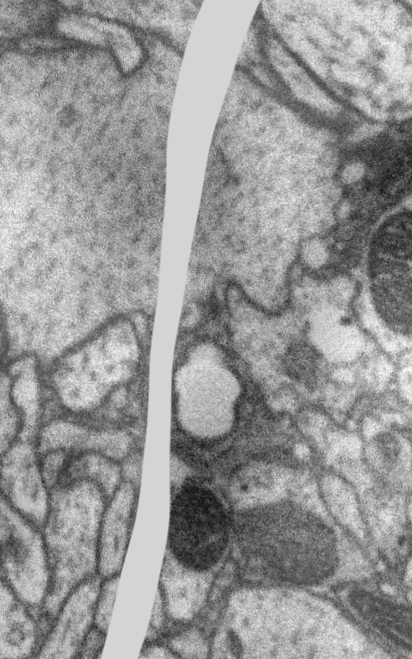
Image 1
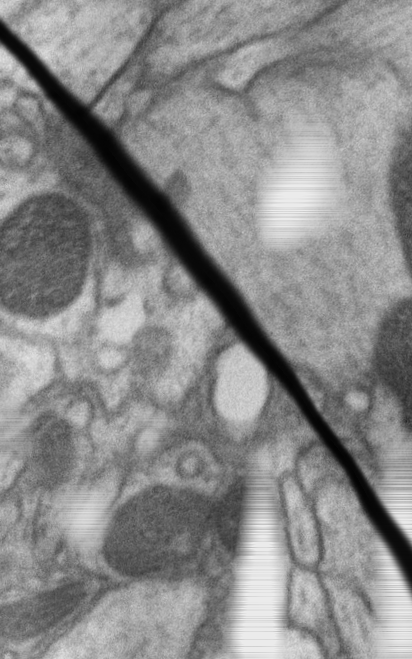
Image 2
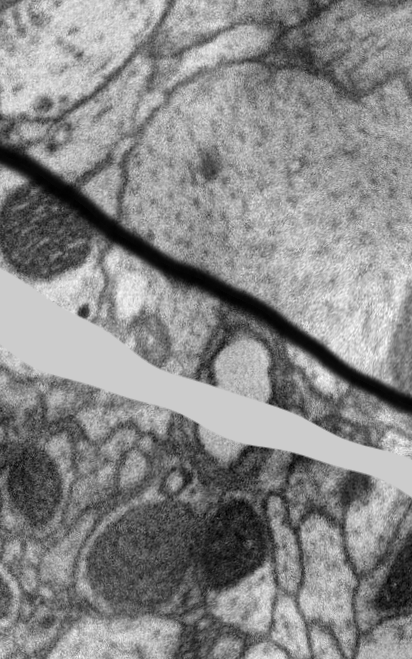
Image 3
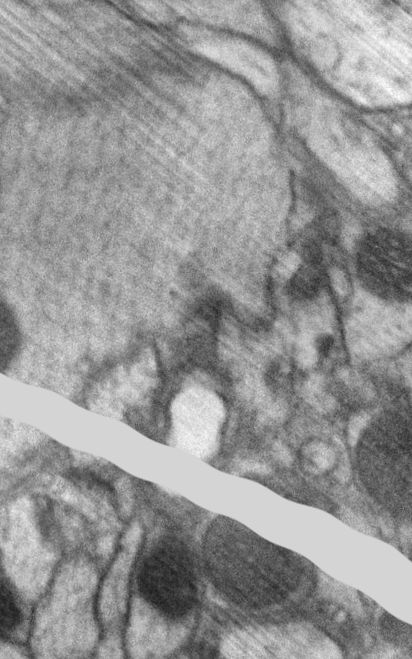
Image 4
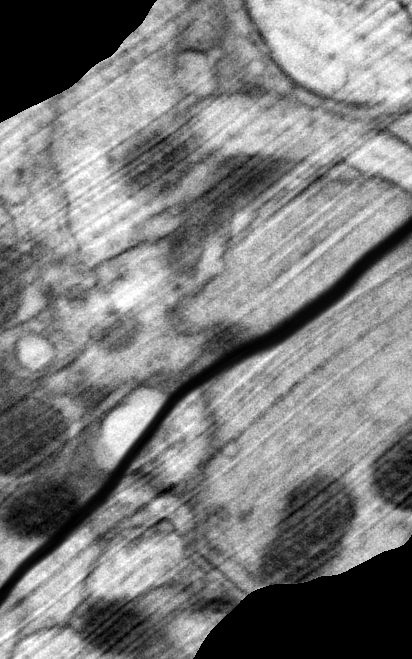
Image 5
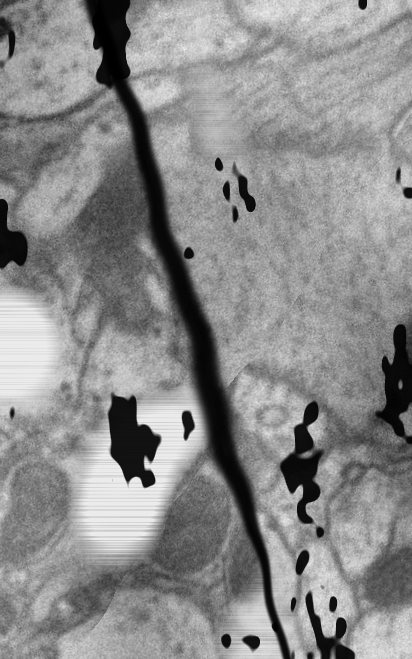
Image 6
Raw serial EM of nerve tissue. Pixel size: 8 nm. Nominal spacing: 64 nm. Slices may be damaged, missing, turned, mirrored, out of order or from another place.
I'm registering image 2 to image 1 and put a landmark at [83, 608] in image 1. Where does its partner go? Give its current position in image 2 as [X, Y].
[338, 593]

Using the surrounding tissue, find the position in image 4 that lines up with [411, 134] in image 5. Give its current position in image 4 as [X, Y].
[262, 33]

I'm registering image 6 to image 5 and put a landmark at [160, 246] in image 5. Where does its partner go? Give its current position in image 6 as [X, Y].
[107, 322]

